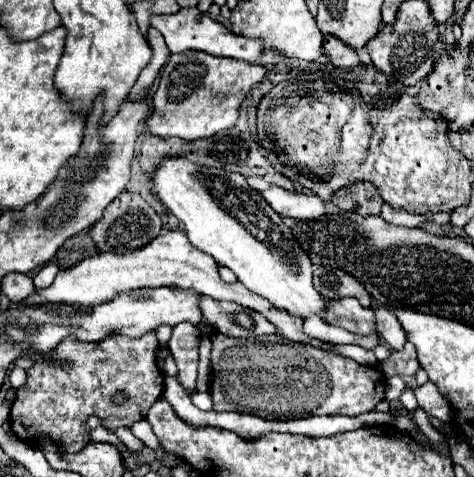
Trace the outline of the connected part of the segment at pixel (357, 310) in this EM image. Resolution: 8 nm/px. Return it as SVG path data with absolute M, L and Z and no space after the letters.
M356 298L328 300L322 312L322 320L332 326L346 328L354 334L370 334L374 330L374 310L360 306Z

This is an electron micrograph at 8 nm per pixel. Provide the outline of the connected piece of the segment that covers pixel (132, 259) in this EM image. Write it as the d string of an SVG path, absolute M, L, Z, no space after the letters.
M166 230L164 234L154 238L148 246L144 246L144 250L136 250L136 254L96 254L92 258L82 260L74 268L60 270L50 288L36 290L34 298L28 298L28 302L24 302L24 304L34 306L34 304L42 304L42 302L52 302L52 304L64 302L64 304L72 304L72 306L96 306L96 304L112 300L120 292L138 290L138 288L160 288L160 286L176 286L182 290L192 288L198 294L206 294L216 300L228 300L228 302L242 304L250 310L264 314L272 324L278 326L278 332L284 334L288 340L310 344L310 346L316 346L322 350L334 350L334 346L330 342L310 338L304 332L304 328L302 328L304 318L292 316L290 312L276 308L266 298L262 298L254 292L246 292L246 288L240 282L226 284L224 280L220 280L216 274L214 258L196 250L188 242L184 230Z

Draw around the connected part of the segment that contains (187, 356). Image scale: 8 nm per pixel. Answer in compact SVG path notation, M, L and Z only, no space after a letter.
M180 324L174 326L172 338L168 342L168 350L178 366L178 380L180 384L192 394L196 386L196 366L198 366L198 328Z

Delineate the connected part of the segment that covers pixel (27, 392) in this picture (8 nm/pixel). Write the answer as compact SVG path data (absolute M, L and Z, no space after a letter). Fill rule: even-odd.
M154 332L146 338L124 338L112 336L106 342L64 342L54 358L68 360L70 368L58 368L36 362L34 368L26 370L28 380L16 392L12 404L12 432L26 444L34 444L40 436L48 436L60 452L80 452L90 442L90 428L86 420L98 416L102 426L116 430L120 426L132 428L134 422L144 420L150 406L164 392L164 372L156 364L158 340ZM116 392L126 392L128 402L116 406L112 402Z

